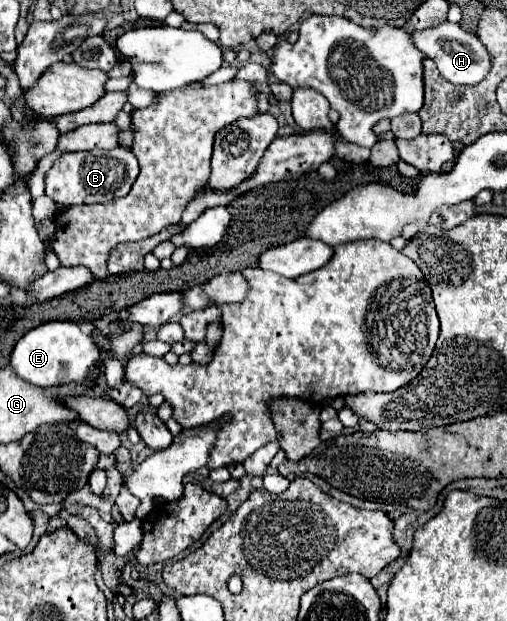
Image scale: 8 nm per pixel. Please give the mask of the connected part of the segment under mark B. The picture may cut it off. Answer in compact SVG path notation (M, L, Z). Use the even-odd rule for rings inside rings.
M117 147L111 151L63 153L45 175L45 195L49 195L57 205L63 207L75 203L105 203L125 197L137 175L137 159L127 147Z

